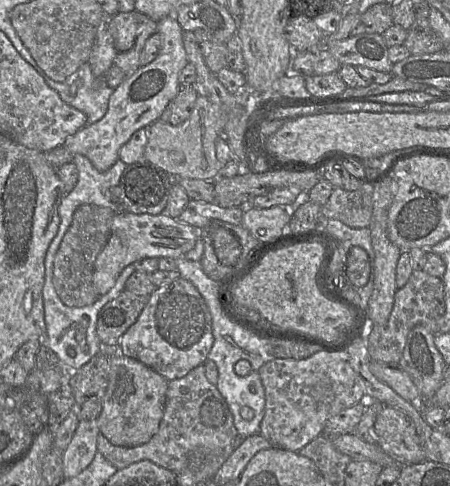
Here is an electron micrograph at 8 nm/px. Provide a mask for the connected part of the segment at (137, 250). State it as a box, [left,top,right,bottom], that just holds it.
[94,212,198,296]

